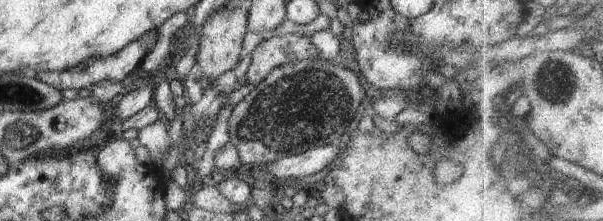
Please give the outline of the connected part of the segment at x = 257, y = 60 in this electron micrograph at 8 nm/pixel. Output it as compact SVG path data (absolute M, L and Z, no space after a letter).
M287 33L264 40L251 52L252 61L245 78L250 84L260 84L274 68L293 60L322 59L319 48L310 37Z

